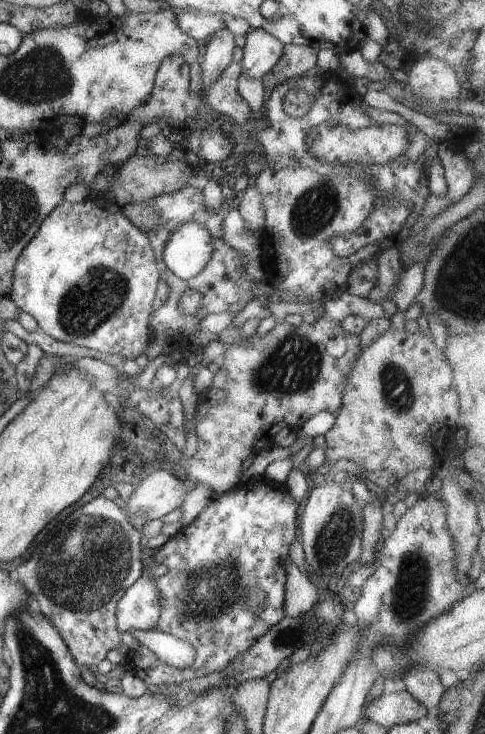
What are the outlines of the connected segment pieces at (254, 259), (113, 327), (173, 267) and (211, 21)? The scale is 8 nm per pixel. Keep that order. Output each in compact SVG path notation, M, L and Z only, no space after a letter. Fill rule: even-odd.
M230 208L228 215L222 220L222 240L231 248L246 256L245 270L254 283L265 280L262 263L261 236L254 234L238 209Z
M100 197L75 204L68 200L60 202L46 216L36 237L22 250L14 266L8 296L19 310L32 315L38 323L38 332L71 346L135 360L155 346L148 319L154 310L152 305L161 276L148 234L134 226L122 214L123 210L121 205Z
M184 222L164 246L164 264L167 270L186 282L205 268L212 252L208 230L198 222Z
M182 11L176 16L179 27L194 40L207 40L214 31L225 27L223 14Z

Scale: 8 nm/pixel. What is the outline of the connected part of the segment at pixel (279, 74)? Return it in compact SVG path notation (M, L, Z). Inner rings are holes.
M285 45L280 60L262 78L266 93L290 77L301 77L314 71L317 67L317 52L309 46Z

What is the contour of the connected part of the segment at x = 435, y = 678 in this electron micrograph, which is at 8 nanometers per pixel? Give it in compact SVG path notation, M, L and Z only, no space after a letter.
M411 667L406 669L402 680L406 691L426 709L441 704L445 689L439 679L440 675L425 667Z

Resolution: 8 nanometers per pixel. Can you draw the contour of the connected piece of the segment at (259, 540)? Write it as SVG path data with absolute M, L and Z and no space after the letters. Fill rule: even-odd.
M265 474L261 476L256 476L248 480L246 483L239 483L236 487L233 487L232 490L224 492L224 494L214 494L213 499L204 507L200 515L197 517L197 520L188 524L186 527L182 527L181 530L178 530L174 536L168 538L163 546L156 549L155 562L156 564L164 564L168 567L168 573L156 578L155 583L157 589L160 591L161 596L161 615L158 619L158 624L156 625L156 631L168 632L172 636L175 636L177 639L189 642L196 650L195 659L189 667L176 668L170 666L163 666L158 661L157 654L154 654L149 651L145 651L144 646L140 645L139 648L131 652L127 656L126 665L128 670L131 670L137 677L140 677L148 686L149 689L161 687L162 685L171 685L171 684L186 684L186 682L194 680L198 677L206 676L207 674L221 671L223 668L226 668L230 662L236 660L239 654L246 652L263 634L266 634L267 630L270 630L278 621L281 621L285 617L284 612L284 603L285 603L285 582L287 579L287 574L285 572L285 560L290 560L289 557L289 548L292 546L292 543L296 542L296 525L298 524L298 509L300 504L296 502L289 491L286 483L274 482L274 480L268 480ZM258 587L260 590L264 591L265 601L261 606L261 610L256 613L247 609L246 606L246 597L249 588Z

